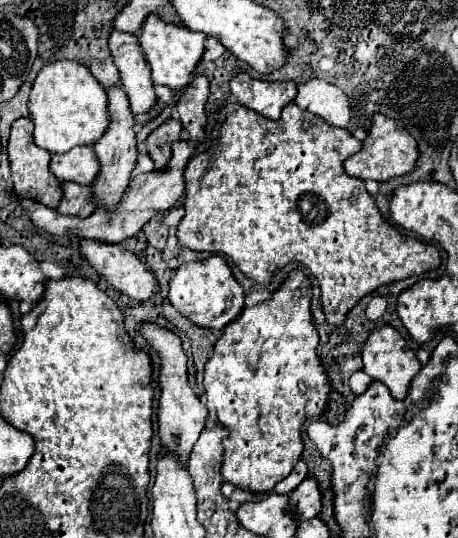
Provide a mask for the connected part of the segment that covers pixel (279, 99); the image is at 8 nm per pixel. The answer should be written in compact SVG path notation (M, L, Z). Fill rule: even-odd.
M246 72L236 74L230 80L230 88L242 106L270 120L278 120L282 108L290 104L296 96L294 82L264 82L250 78Z

